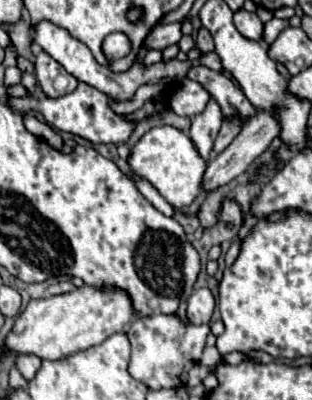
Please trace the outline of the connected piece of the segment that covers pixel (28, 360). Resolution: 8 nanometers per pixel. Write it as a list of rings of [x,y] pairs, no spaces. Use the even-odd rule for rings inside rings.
[[[18,356],[16,358],[16,368],[26,380],[32,380],[36,372],[40,370],[40,366],[42,366],[42,360],[38,356]]]

